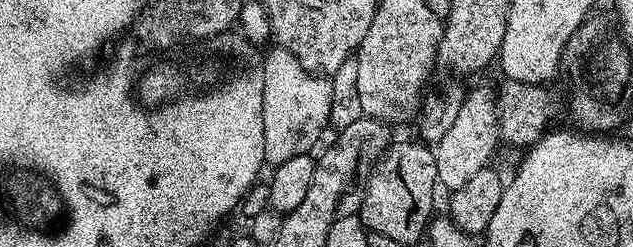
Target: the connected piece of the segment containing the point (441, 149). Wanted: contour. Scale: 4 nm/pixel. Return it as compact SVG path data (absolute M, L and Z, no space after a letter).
M479 86L468 89L465 100L461 104L461 112L457 112L457 121L449 127L449 132L441 138L434 147L435 163L437 164L438 185L445 188L444 191L450 192L461 188L473 177L476 172L488 169L491 157L495 154L495 145L500 145L500 111L497 109L497 94L494 89L490 90L487 86Z

